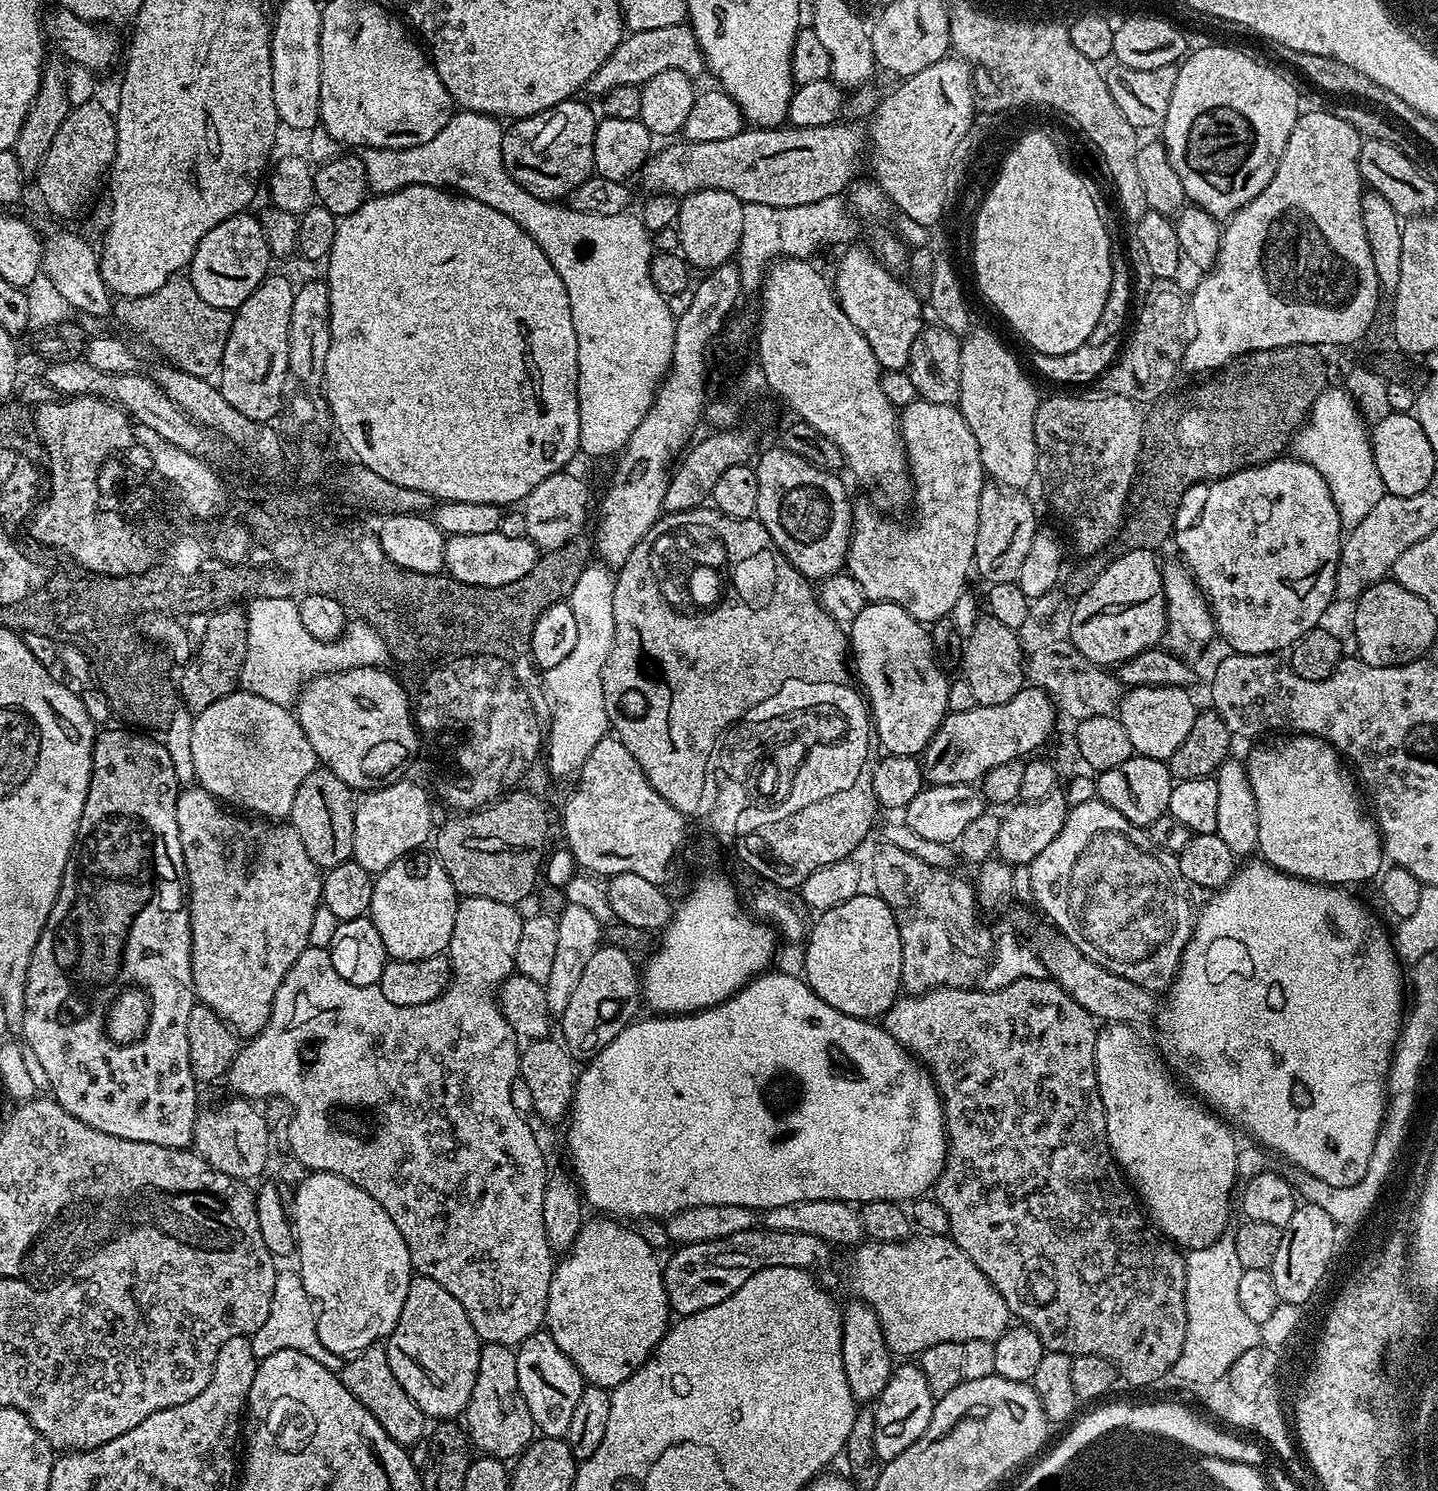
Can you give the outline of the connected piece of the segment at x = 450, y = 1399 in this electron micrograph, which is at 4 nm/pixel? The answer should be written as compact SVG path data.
M417 1275L410 1282L410 1290L406 1290L402 1314L398 1314L398 1322L387 1338L386 1347L394 1378L398 1378L402 1390L410 1394L425 1416L451 1421L464 1413L470 1394L474 1394L482 1341L454 1294L442 1290L438 1282Z

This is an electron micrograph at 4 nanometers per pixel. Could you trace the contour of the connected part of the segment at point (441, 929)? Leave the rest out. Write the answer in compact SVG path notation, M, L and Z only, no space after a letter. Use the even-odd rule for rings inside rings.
M420 850L398 858L386 870L382 870L372 881L372 907L370 918L382 937L389 957L394 960L425 960L439 956L447 949L450 934L454 934L454 914L458 903L456 887L450 882L442 862L435 855Z

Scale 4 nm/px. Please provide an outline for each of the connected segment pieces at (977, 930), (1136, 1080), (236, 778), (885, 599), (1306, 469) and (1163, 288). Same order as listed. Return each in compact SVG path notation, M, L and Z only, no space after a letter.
M881 843L880 849L872 856L872 884L875 895L881 896L886 902L886 906L890 906L890 910L894 914L894 918L898 922L898 934L902 938L902 978L900 979L903 991L908 994L919 994L929 992L935 988L970 988L973 987L987 972L989 964L992 963L994 955L994 936L991 936L986 929L980 925L980 920L976 917L978 913L978 901L971 883L968 884L960 876L955 876L955 871L947 868L935 868L934 866L926 866L926 862L919 861L914 858L914 854L906 854L906 850L898 850L898 846L893 844Z
M1108 1024L1107 1026L1101 1027L1096 1033L1096 1080L1100 1083L1102 1110L1106 1114L1106 1138L1108 1139L1108 1145L1112 1151L1112 1157L1115 1158L1116 1163L1119 1164L1120 1171L1124 1173L1137 1201L1142 1205L1147 1219L1151 1221L1173 1245L1179 1246L1184 1250L1205 1248L1214 1243L1219 1236L1225 1235L1227 1229L1224 1227L1228 1224L1228 1203L1230 1203L1231 1200L1233 1203L1234 1192L1232 1196L1232 1187L1234 1187L1236 1183L1238 1184L1238 1177L1236 1174L1238 1143L1236 1144L1235 1138L1232 1137L1233 1129L1229 1127L1215 1111L1209 1110L1207 1107L1197 1103L1197 1101L1185 1091L1181 1081L1173 1075L1167 1063L1158 1055L1158 1052L1158 1057L1156 1057L1155 1050L1136 1032L1139 1031L1137 1031L1135 1027L1126 1024Z
M243 690L231 692L226 698L211 703L206 710L197 713L193 719L190 743L199 787L225 805L260 818L291 817L294 794L298 794L302 778L318 767L314 746L310 746L310 738L306 738L291 709Z
M917 398L909 405L901 407L898 412L900 422L900 438L902 441L902 451L906 457L908 471L910 473L910 483L914 489L914 504L916 500L916 521L908 529L899 528L892 520L883 520L880 512L868 500L856 500L852 509L852 536L848 539L848 558L846 561L846 571L849 576L862 586L864 599L868 602L879 602L881 604L897 604L902 606L915 620L919 620L925 626L931 626L936 620L944 616L951 616L954 604L960 595L966 592L964 583L968 580L968 571L971 573L976 559L976 531L978 530L978 498L982 494L986 483L986 473L982 466L982 458L978 450L978 442L974 442L974 434L970 434L970 426L966 426L966 418L960 413L956 404L939 404L938 402L926 402Z
M1281 458L1271 460L1268 464L1259 464L1257 468L1244 468L1241 472L1230 474L1221 480L1209 480L1196 484L1182 498L1176 511L1176 527L1174 529L1174 544L1180 551L1179 559L1183 561L1189 572L1196 577L1200 591L1208 598L1208 606L1212 609L1212 618L1216 621L1216 631L1219 639L1224 639L1229 644L1233 653L1241 656L1267 656L1280 654L1291 649L1302 634L1317 627L1324 616L1324 611L1331 606L1336 596L1336 571L1340 565L1340 546L1342 543L1342 525L1340 511L1330 494L1330 486L1306 461L1299 458Z
M1153 279L1151 283L1152 289L1145 294L1140 313L1137 316L1135 313L1132 333L1130 328L1128 341L1123 341L1116 363L1094 384L1099 395L1130 398L1140 406L1151 405L1165 395L1163 392L1171 386L1176 371L1181 371L1186 343L1185 293L1184 296L1180 293L1176 280Z

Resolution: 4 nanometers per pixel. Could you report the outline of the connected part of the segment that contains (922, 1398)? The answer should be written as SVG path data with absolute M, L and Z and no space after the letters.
M900 1362L893 1367L892 1377L874 1401L874 1450L881 1462L898 1458L902 1450L910 1450L910 1446L926 1434L936 1402L937 1397L932 1395L930 1386L926 1386L926 1374L922 1374L919 1363Z

